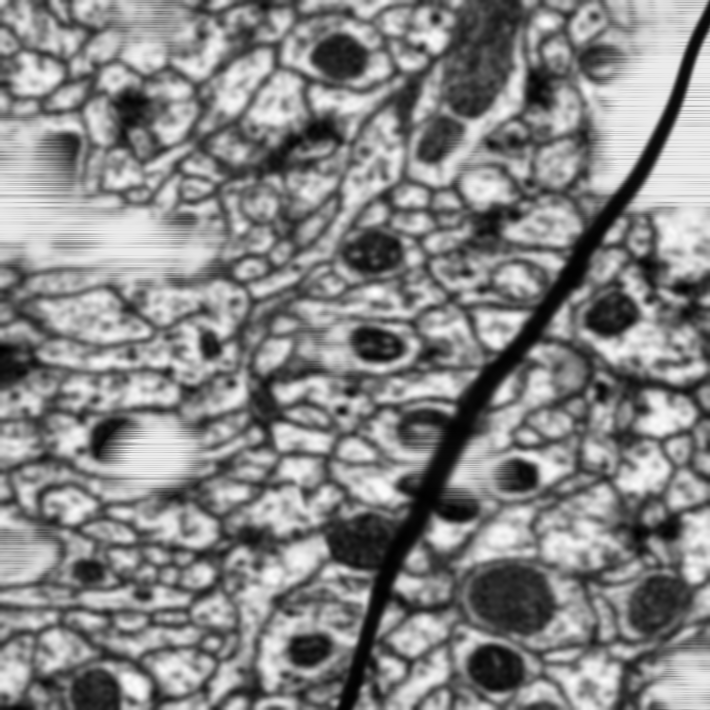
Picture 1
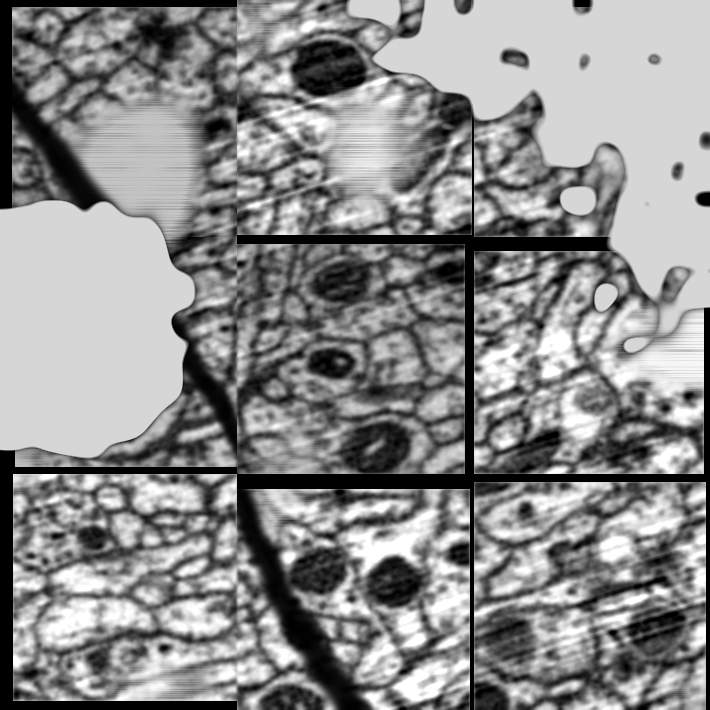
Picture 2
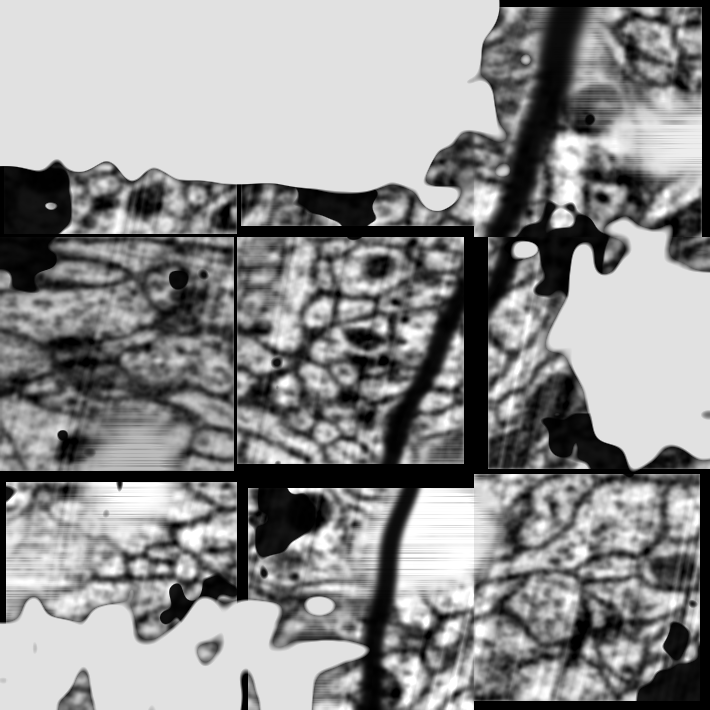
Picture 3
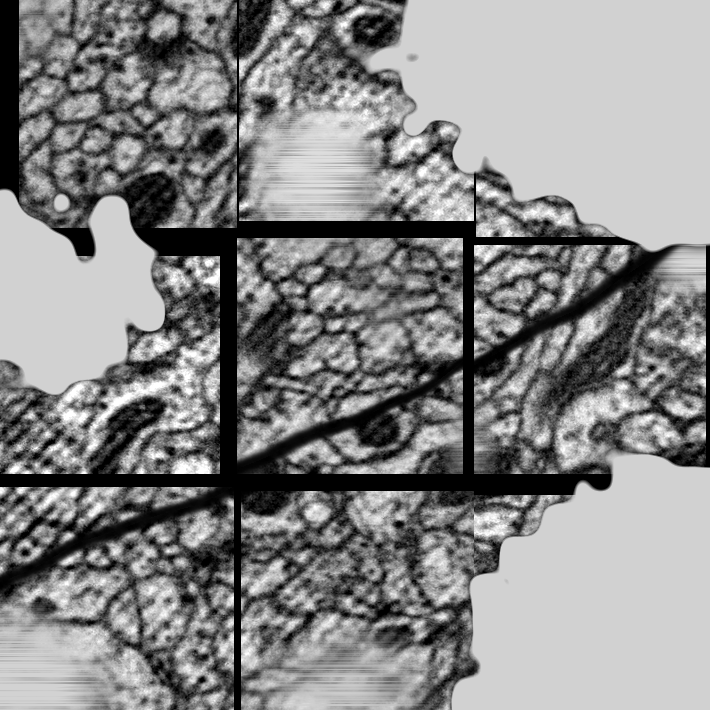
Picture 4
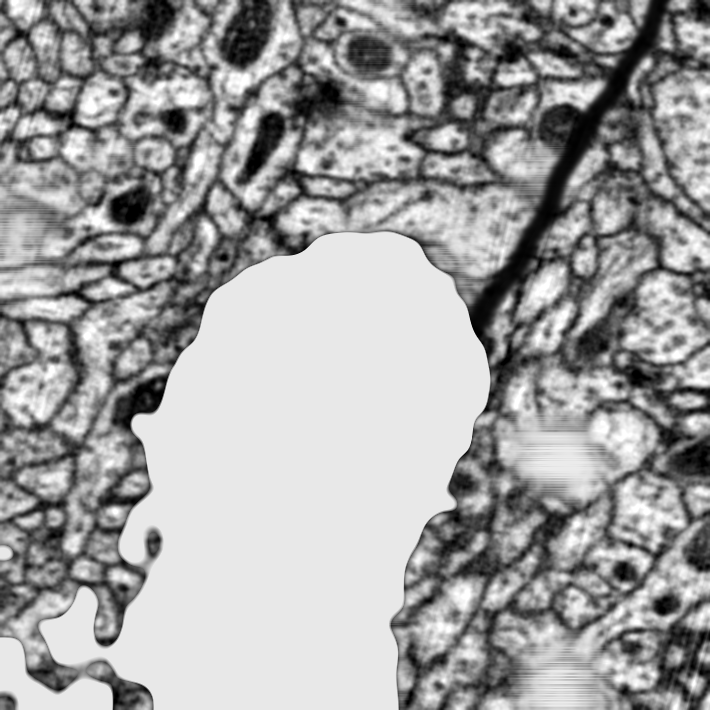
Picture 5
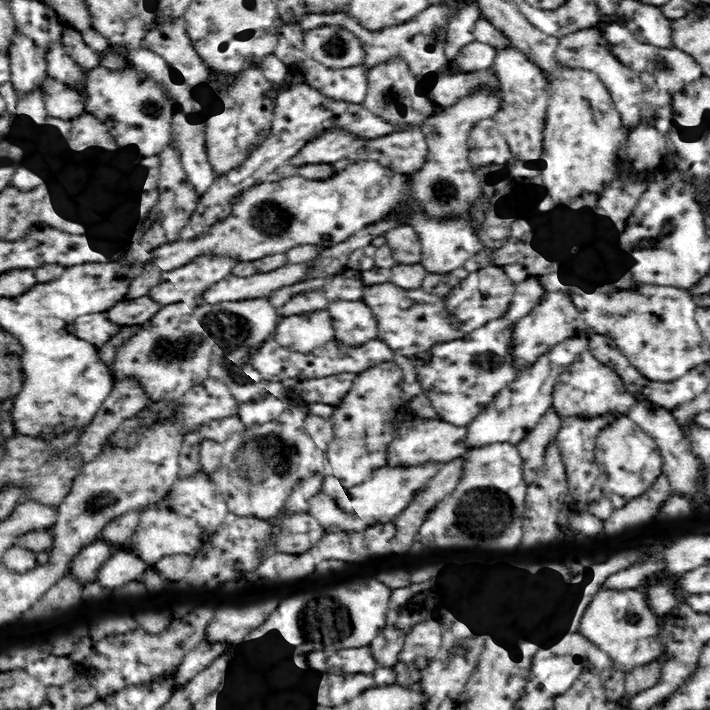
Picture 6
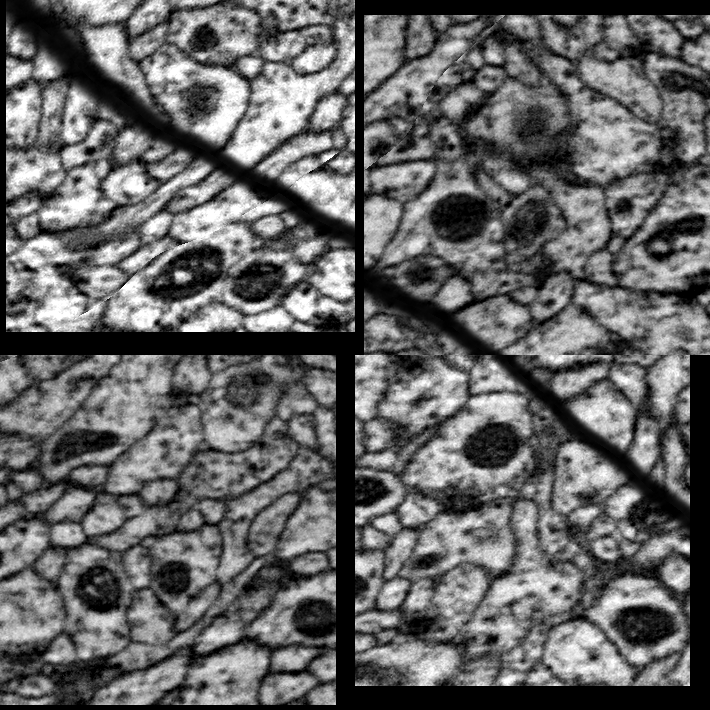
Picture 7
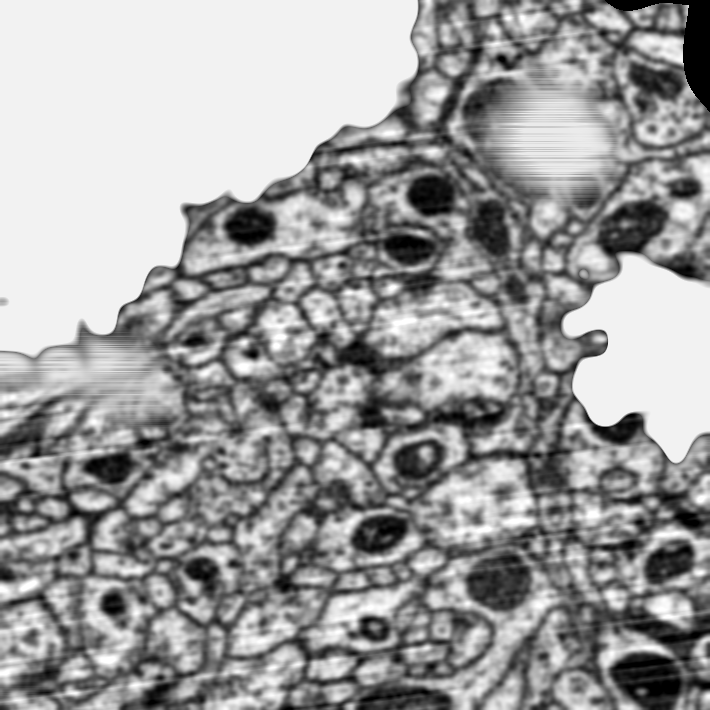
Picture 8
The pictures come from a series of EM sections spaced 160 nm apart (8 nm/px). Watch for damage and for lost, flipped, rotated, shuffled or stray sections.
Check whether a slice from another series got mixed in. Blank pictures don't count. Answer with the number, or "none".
none

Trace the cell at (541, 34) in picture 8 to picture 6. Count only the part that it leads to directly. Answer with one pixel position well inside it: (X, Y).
(581, 11)

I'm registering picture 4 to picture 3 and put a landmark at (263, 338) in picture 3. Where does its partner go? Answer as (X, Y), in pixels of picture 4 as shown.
(249, 361)

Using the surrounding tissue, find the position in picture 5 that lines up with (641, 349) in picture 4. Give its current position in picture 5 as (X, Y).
(633, 348)

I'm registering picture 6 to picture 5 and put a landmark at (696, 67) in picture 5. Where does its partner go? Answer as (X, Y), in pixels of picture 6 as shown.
(707, 72)

